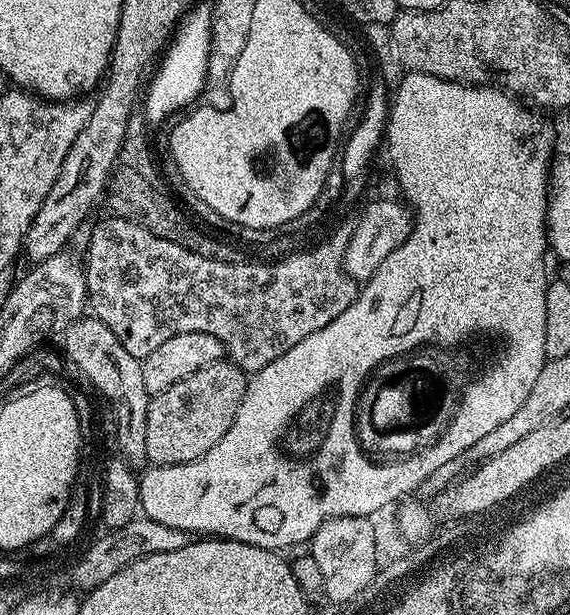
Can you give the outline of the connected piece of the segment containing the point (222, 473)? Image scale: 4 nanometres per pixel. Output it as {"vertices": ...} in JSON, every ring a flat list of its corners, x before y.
{"vertices":[[409,73,404,76,401,83,395,88,391,106,387,112,387,147,389,143,389,159,393,162,393,171,397,174,397,183,401,186,404,202,411,208,415,216,411,233,375,269,370,279,364,280,363,286,358,290,357,297,335,321,323,325,311,337,303,337,299,345,291,345,283,357,275,357,275,361,268,363,264,369,256,372,246,382,243,401,239,401,239,409,235,413,235,421,227,433,203,457,199,457,190,463,180,463,170,467,150,466,140,476,141,485,141,511,144,518,151,521,159,521,163,525,172,525,175,529,183,529,190,533,196,533,201,537,220,537,234,539,247,545,262,547,268,551,280,552,281,547,293,547,296,543,308,544,313,534,323,525,323,521,343,517,344,515,376,516,376,511,389,507,393,502,404,500,413,490,418,490,422,483,415,475,401,475,401,473,387,473,385,467,357,467,357,450,351,449,351,436,349,436,349,406,353,391,357,388,357,379,377,363,384,355,393,355,393,351,401,351,401,347,413,347,413,343,421,343,421,339,454,339,468,331,497,331,507,337,507,357,487,377,483,391,477,391,475,403,469,403,469,411,463,411,460,419,465,423,465,429,459,431,457,445,466,453,487,433,491,433,503,421,508,421,519,405,527,401,529,384,535,381,535,377,543,369,547,362,543,349,543,329,545,328,545,255,547,256,547,236,545,233,545,218,547,217,547,205,549,204,549,168,554,158,553,151,553,127,541,115,532,115,526,104,520,98,514,97,508,90,497,85,466,85,464,83,451,83,448,79,440,79,434,75,418,75]]}

